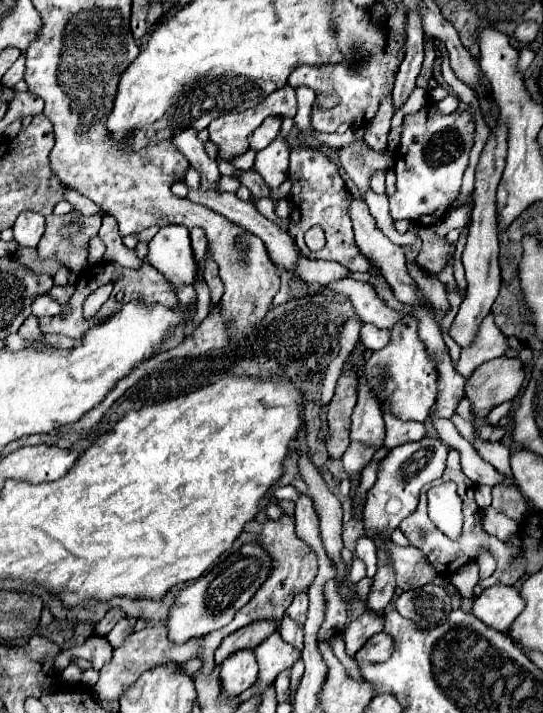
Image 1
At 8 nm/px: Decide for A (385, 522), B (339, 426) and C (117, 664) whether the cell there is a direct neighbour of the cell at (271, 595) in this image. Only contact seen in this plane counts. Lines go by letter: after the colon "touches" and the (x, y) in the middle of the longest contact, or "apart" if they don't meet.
A: apart
B: apart
C: touches (198, 648)

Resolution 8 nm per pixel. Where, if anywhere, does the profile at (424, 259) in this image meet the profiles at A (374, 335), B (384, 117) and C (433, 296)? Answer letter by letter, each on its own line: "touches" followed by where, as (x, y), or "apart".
A: apart
B: apart
C: touches (422, 269)

